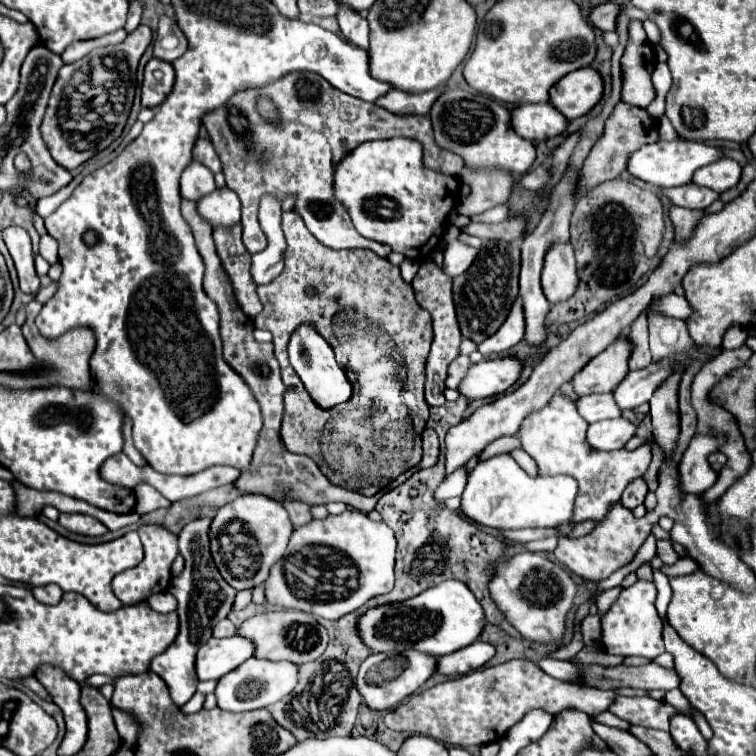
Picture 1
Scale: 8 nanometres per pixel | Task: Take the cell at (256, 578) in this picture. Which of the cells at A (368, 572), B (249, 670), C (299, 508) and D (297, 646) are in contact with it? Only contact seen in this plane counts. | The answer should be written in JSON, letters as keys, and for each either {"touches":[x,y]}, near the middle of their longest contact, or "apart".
{"A":{"touches":[280,558]},"B":"apart","C":{"touches":[288,514]},"D":"apart"}

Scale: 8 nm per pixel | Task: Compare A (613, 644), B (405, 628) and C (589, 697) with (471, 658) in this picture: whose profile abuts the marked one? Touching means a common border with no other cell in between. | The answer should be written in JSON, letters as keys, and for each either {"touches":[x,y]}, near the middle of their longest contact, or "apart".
{"A":"apart","B":{"touches":[459,649]},"C":{"touches":[466,673]}}

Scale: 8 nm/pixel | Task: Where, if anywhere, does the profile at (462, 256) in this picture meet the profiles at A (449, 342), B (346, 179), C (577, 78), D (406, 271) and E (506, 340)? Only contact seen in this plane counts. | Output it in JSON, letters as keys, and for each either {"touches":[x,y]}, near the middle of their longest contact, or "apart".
{"A":{"touches":[445,273]},"B":{"touches":[444,230]},"C":"apart","D":"apart","E":"apart"}

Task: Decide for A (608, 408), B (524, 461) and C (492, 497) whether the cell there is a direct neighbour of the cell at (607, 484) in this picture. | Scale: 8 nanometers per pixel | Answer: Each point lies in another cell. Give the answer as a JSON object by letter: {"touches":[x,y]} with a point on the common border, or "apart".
{"A":{"touches":[579,413]},"B":{"touches":[533,458]},"C":{"touches":[576,492]}}

